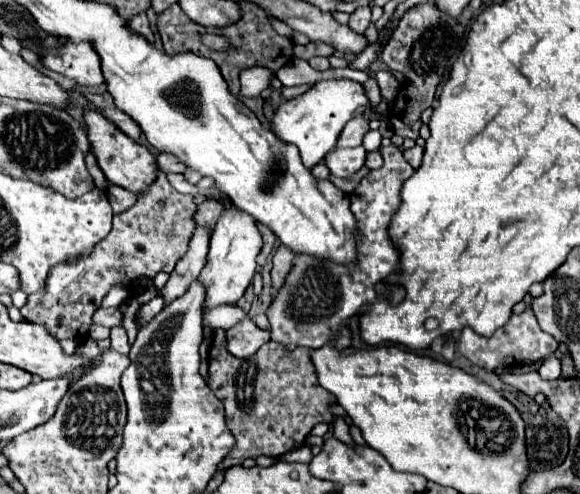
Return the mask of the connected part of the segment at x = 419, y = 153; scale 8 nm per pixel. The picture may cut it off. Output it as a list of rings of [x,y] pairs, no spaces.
[[[415,145],[413,149],[403,149],[403,157],[407,159],[407,163],[413,167],[413,169],[417,169],[419,165],[421,165],[421,157],[423,157],[423,147],[419,147],[419,145]]]

